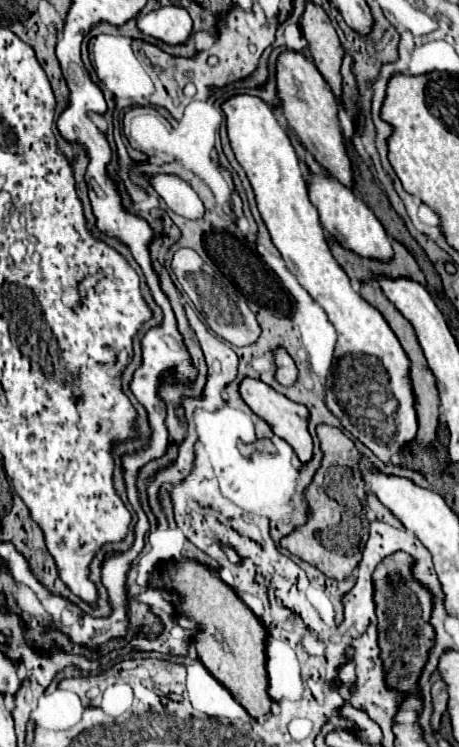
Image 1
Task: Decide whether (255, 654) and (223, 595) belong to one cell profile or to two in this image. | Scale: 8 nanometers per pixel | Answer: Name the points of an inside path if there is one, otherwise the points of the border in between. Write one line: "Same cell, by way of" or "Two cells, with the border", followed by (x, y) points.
Same cell, by way of (233, 625)

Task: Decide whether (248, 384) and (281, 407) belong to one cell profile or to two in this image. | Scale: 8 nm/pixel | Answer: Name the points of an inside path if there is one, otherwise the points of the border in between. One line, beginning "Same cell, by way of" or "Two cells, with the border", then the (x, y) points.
Same cell, by way of (265, 396)

